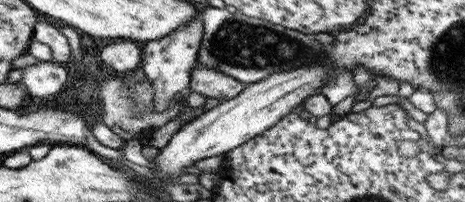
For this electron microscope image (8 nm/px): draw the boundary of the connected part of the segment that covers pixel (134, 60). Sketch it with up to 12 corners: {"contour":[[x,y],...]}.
{"contour":[[115,39],[99,57],[115,71],[140,65],[140,44]]}

